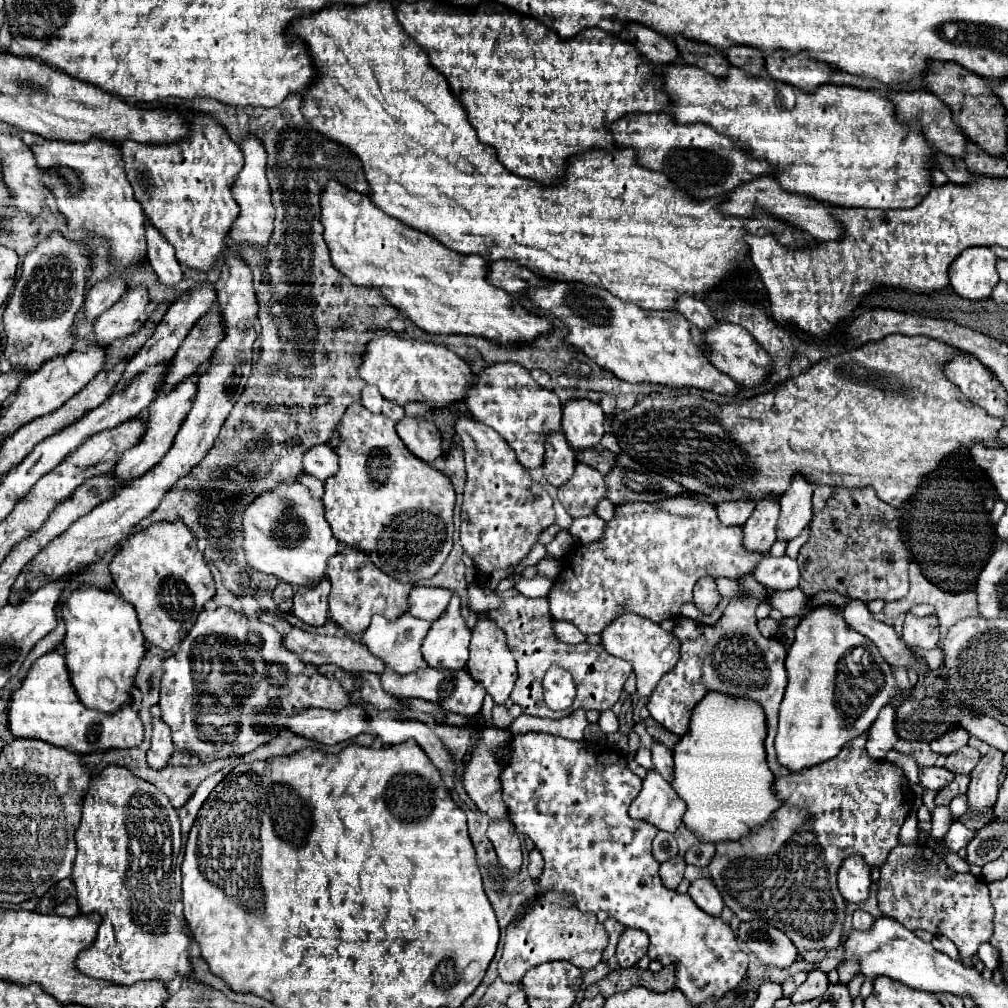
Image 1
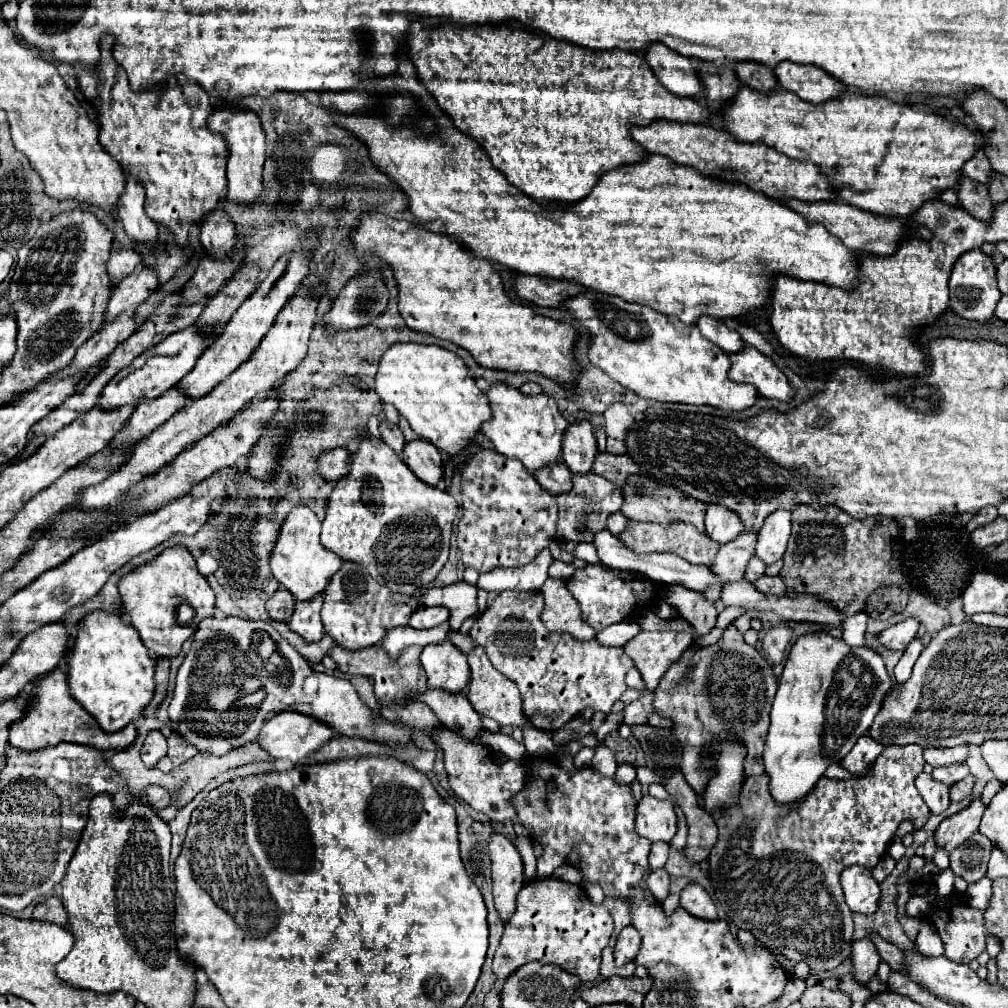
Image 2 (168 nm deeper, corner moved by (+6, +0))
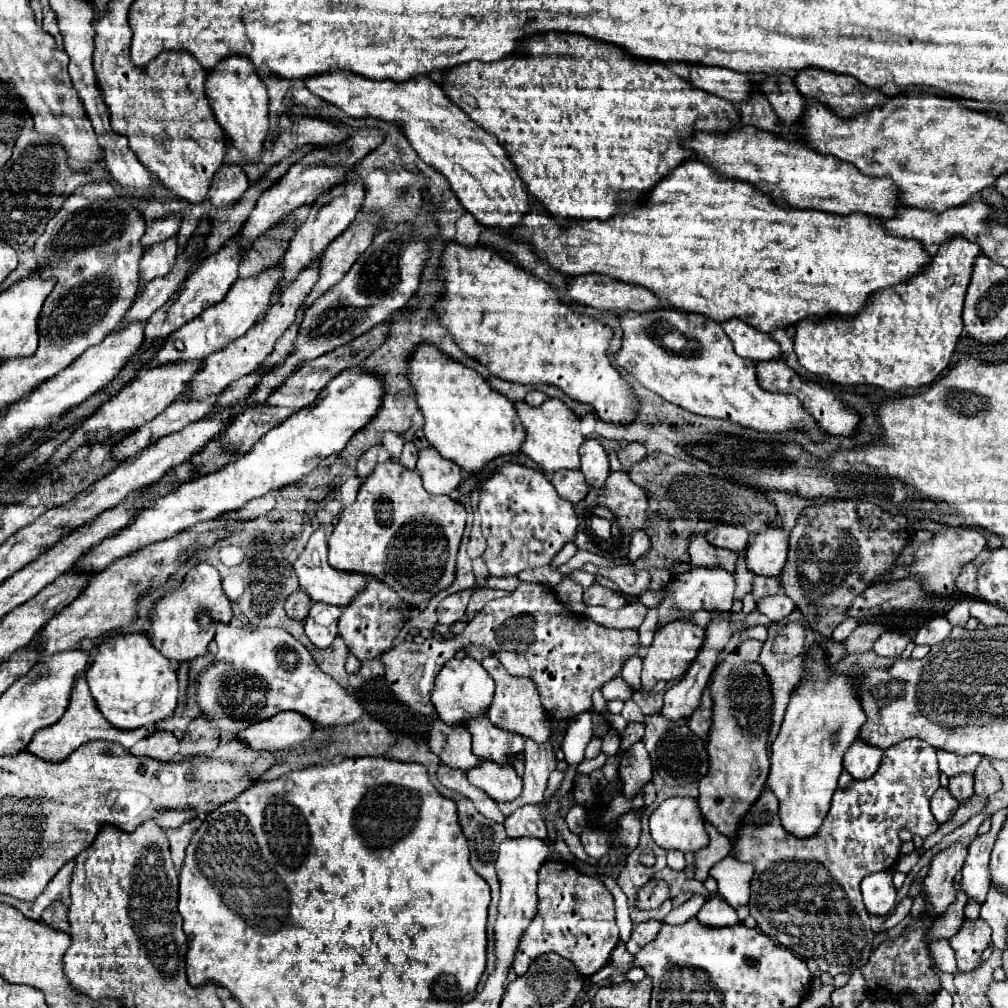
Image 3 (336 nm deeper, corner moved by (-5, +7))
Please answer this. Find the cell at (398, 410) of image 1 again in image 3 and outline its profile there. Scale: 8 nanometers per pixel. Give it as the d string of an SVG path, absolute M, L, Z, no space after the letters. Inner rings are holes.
M405 441L399 461L401 461L405 467L411 467L411 469L415 469L415 463L417 463L417 447L415 447L415 443L411 443L411 441Z

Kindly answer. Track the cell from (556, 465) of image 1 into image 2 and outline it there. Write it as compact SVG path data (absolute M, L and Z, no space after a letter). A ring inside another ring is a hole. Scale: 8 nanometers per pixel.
M564 462L552 464L550 468L544 468L544 470L538 470L538 472L534 472L534 476L552 496L572 490L572 472L566 468Z

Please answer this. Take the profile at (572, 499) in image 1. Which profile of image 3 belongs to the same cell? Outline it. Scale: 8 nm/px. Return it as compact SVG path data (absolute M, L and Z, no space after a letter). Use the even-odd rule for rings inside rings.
M611 471L603 487L589 487L587 497L575 505L579 517L579 529L575 533L575 545L599 555L625 557L629 551L631 529L643 529L647 519L647 493L635 485L625 471Z

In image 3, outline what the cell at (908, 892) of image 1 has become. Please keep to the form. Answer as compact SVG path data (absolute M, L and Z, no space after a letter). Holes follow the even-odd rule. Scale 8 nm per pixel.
M981 917L975 919L975 921L965 919L963 925L961 925L961 929L951 937L949 943L951 943L951 947L953 947L955 955L957 955L957 967L959 967L959 971L973 971L981 963L981 953L991 945L991 927Z

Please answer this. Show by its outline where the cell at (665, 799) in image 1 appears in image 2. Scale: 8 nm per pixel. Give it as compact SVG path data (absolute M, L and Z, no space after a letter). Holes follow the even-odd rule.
M644 796L636 806L636 832L652 842L670 842L678 830L672 802Z

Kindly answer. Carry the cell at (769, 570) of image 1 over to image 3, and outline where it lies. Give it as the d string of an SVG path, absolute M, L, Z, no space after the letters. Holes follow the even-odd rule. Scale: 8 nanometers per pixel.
M775 593L775 595L767 595L767 597L759 599L757 609L761 613L765 613L769 617L769 621L779 621L785 615L789 615L795 609L795 605L793 605L791 597L787 597L785 593Z

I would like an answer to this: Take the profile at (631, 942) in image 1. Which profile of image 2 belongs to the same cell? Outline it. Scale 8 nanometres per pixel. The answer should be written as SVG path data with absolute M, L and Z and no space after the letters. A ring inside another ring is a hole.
M626 926L614 946L614 958L616 958L616 966L624 966L628 962L632 962L636 958L636 952L640 950L640 934L636 932L636 928Z

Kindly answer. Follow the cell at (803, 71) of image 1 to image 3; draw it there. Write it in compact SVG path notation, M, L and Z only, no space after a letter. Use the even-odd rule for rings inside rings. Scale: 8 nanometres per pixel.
M815 67L799 71L795 85L803 97L829 103L839 117L853 117L875 105L883 105L885 99L881 91L867 89L867 85L855 81L851 75L839 75Z

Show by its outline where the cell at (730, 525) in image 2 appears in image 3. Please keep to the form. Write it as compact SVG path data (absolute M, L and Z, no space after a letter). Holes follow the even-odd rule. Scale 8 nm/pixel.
M721 523L715 525L711 531L707 531L707 541L715 547L727 547L735 553L739 553L743 547L749 543L749 533L743 529L743 525L731 525L731 523Z

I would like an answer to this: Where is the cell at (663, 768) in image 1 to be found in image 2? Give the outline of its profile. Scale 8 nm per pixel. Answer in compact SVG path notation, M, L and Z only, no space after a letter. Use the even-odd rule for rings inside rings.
M682 772L674 774L666 780L666 790L672 798L678 800L686 824L688 824L688 842L686 842L686 858L694 864L700 864L708 858L712 846L716 844L716 822L714 818L698 806L698 796L692 792L692 788L686 784Z

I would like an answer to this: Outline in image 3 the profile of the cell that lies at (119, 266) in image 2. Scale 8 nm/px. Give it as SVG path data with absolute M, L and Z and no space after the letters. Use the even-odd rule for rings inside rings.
M169 213L169 215L165 215L159 221L147 223L147 231L141 237L143 249L149 249L149 247L153 247L153 245L157 245L161 241L167 241L169 237L177 235L179 221L181 221L181 213Z

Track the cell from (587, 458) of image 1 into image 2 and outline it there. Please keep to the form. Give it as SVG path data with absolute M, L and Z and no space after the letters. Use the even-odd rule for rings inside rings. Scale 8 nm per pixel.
M598 454L592 470L594 470L596 474L604 476L606 480L610 480L612 484L616 484L618 488L624 488L624 484L626 484L626 480L628 480L630 474L636 474L636 472L646 474L646 472L640 470L638 464L636 464L630 456L626 456L626 454L622 454L622 456Z

